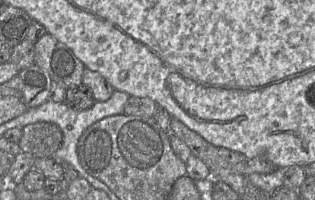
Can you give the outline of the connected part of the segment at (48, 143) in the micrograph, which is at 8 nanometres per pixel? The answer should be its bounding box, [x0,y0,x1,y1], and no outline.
[19,121,63,160]

